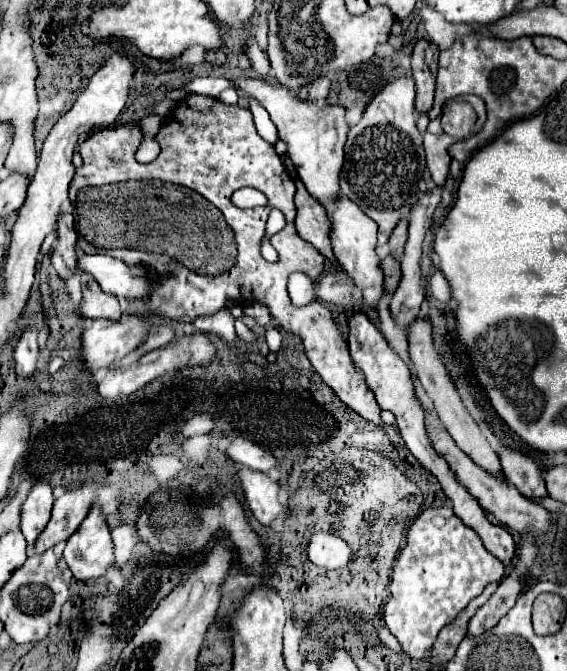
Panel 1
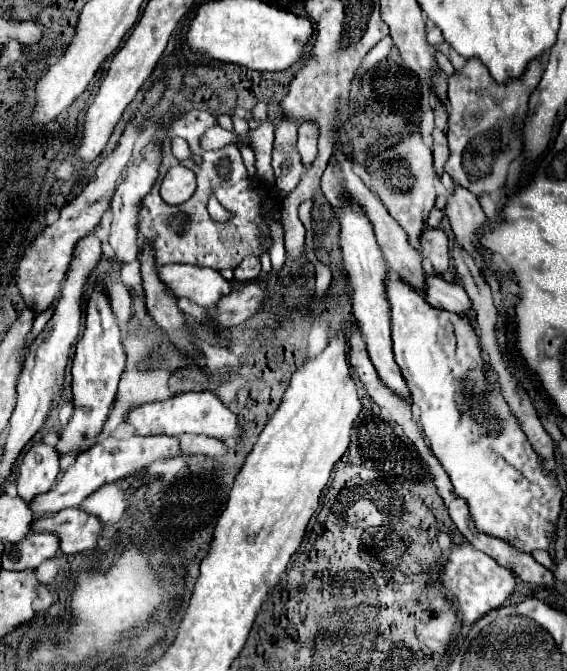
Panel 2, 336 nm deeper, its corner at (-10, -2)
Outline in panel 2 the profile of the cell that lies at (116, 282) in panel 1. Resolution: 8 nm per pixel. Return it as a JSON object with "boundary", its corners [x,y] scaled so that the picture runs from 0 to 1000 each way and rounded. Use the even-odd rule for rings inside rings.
{"boundary":[[[282,395],[279,413],[310,446],[332,446],[360,461],[377,461],[381,449],[406,437],[406,419],[384,404],[346,395]]]}

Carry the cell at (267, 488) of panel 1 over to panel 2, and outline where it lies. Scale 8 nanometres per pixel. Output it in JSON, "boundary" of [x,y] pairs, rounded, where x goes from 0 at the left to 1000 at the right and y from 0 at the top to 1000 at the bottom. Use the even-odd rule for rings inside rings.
{"boundary":[[[268,648],[268,651],[229,651],[229,654],[183,654],[162,663],[159,672],[138,678],[134,690],[113,705],[113,711],[99,720],[99,726],[92,726],[92,732],[67,738],[56,747],[56,762],[60,768],[78,768],[78,765],[102,765],[116,756],[138,756],[148,744],[155,744],[166,732],[173,732],[176,726],[201,720],[208,714],[219,714],[233,705],[254,702],[261,699],[272,687],[282,684],[296,684],[296,681],[321,681],[321,684],[335,684],[335,675],[321,669],[317,654],[314,651],[296,651],[296,648]]]}

